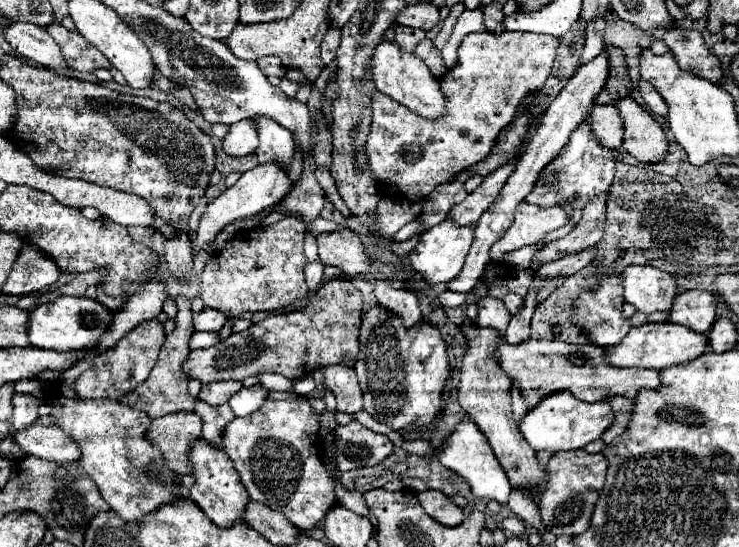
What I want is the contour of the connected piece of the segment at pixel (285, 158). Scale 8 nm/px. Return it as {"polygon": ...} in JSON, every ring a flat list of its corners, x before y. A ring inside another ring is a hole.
{"polygon":[[254,116,256,132,260,138,260,146,256,148,258,162,270,162,278,160,284,170,290,168,292,156,294,156,294,140,292,132,280,126,270,116]]}

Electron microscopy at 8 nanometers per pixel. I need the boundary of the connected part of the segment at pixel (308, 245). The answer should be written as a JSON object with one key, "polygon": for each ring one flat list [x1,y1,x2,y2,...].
{"polygon":[[307,232,303,241,304,254,309,262,319,258,316,237]]}

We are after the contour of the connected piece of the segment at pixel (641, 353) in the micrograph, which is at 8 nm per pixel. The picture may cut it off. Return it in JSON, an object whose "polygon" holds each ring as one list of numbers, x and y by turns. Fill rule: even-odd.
{"polygon":[[648,322,644,326,632,328,620,344,604,348,604,356,606,362,610,362,610,366,634,366,634,368,654,368,654,370,662,370,682,362,692,362,704,352,706,352,706,334,694,334,692,330,686,330,684,326,672,322,662,322,662,324]]}

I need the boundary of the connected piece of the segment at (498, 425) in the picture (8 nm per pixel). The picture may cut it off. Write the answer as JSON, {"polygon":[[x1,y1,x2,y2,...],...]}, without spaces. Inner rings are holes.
{"polygon":[[464,320,460,326,462,334,466,336,466,354,462,360,462,374,460,374,460,386,458,386,458,400,464,412,470,416,470,420,480,428,480,432,488,438,498,462,502,464,506,476,510,478,512,486,534,486,542,480,542,470,538,468,536,454,530,450,522,434,518,434,518,424,512,416,512,404,510,404,510,378,502,370,496,354,498,354,498,342,504,340,504,336,498,330,492,328,480,328,472,320]]}

